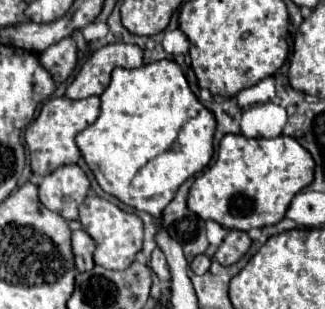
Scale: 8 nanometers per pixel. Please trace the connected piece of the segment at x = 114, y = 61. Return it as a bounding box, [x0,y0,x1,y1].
[67,43,143,99]

